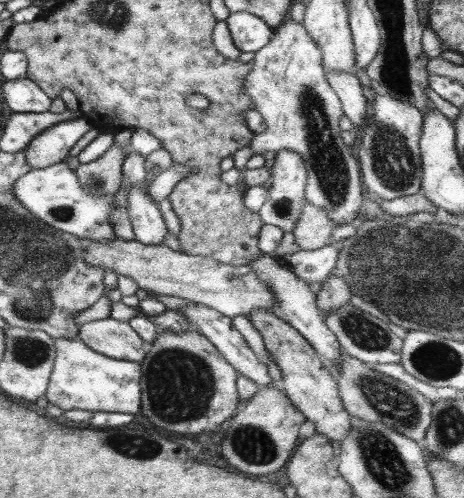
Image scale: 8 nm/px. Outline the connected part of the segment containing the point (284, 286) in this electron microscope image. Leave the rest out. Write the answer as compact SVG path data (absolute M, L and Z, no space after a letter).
M261 254L249 262L248 266L256 272L256 276L268 285L275 294L274 311L280 310L292 328L295 328L311 345L319 356L323 367L335 375L341 363L340 343L336 335L326 326L325 315L317 307L317 293L314 286L302 281L298 275L292 273L288 266L280 264L278 258L270 254Z

